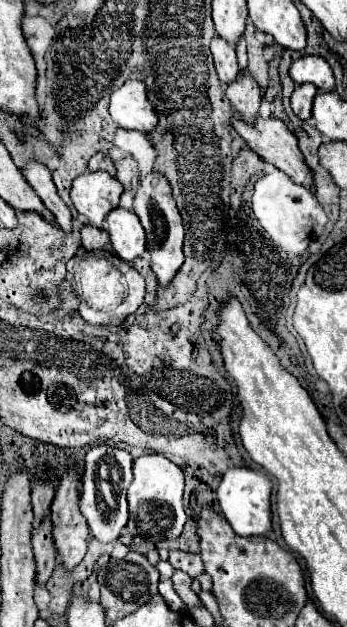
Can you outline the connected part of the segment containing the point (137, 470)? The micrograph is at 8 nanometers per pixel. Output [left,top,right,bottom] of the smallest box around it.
[128,454,186,544]

